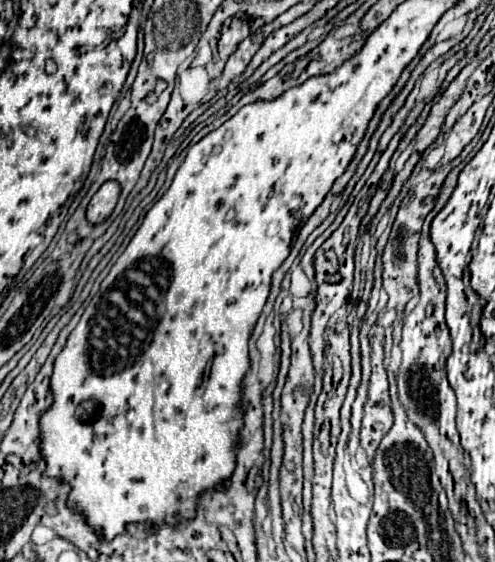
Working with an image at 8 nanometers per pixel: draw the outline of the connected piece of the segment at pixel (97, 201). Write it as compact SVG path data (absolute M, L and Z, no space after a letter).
M114 180L104 182L88 204L88 210L86 210L88 222L96 222L96 224L104 222L112 214L116 200L118 200L118 194L120 194L118 182L114 182Z

